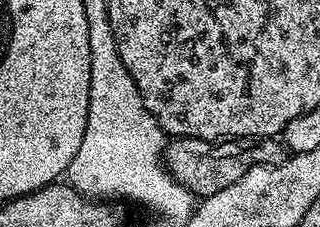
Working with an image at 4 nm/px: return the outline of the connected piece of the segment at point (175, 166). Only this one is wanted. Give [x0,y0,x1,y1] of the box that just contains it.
[165,136,288,198]

